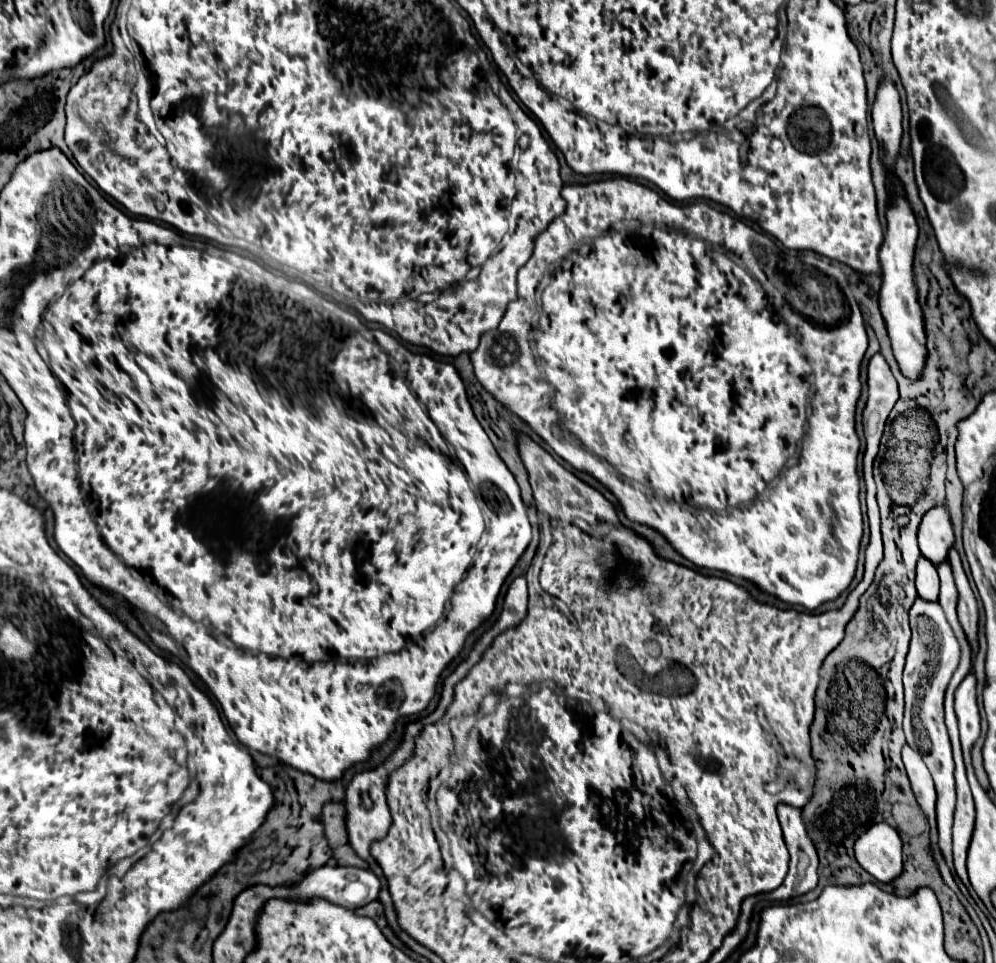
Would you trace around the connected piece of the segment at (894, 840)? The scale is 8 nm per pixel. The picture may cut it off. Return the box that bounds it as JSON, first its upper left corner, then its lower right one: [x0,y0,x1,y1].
[855,824,903,882]

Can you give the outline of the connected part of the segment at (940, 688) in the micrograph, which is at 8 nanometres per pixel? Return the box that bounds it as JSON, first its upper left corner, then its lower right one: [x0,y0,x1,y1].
[903,598,959,868]

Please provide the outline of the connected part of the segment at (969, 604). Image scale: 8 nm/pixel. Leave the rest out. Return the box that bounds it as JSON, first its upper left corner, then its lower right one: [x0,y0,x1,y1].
[949,548,979,660]

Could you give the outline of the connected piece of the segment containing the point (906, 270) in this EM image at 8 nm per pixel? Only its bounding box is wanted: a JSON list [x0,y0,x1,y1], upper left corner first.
[879,198,927,380]

